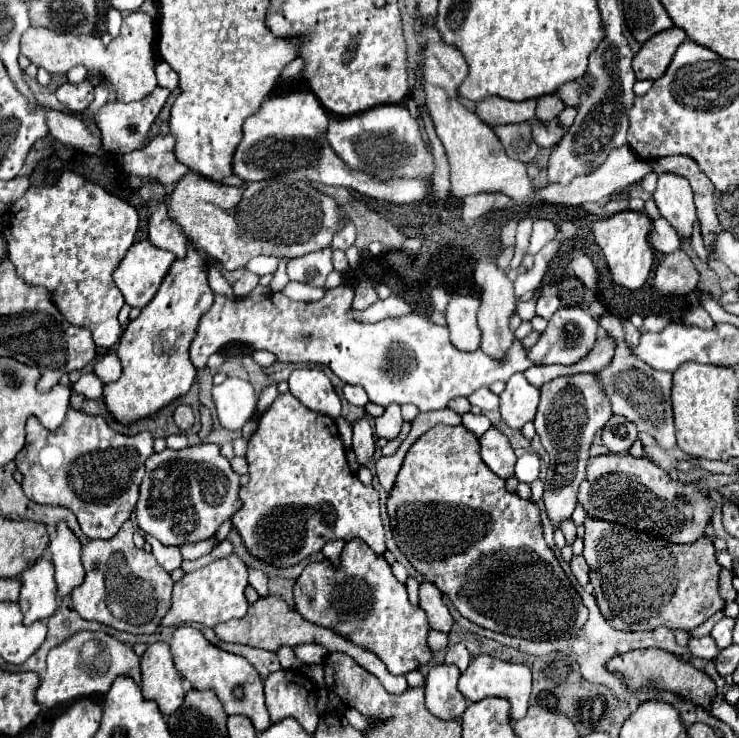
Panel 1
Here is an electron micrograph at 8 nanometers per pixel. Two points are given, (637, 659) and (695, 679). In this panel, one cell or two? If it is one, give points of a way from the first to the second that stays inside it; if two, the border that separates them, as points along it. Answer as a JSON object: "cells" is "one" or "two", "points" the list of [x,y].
{"cells":"one","points":[[665,674]]}

